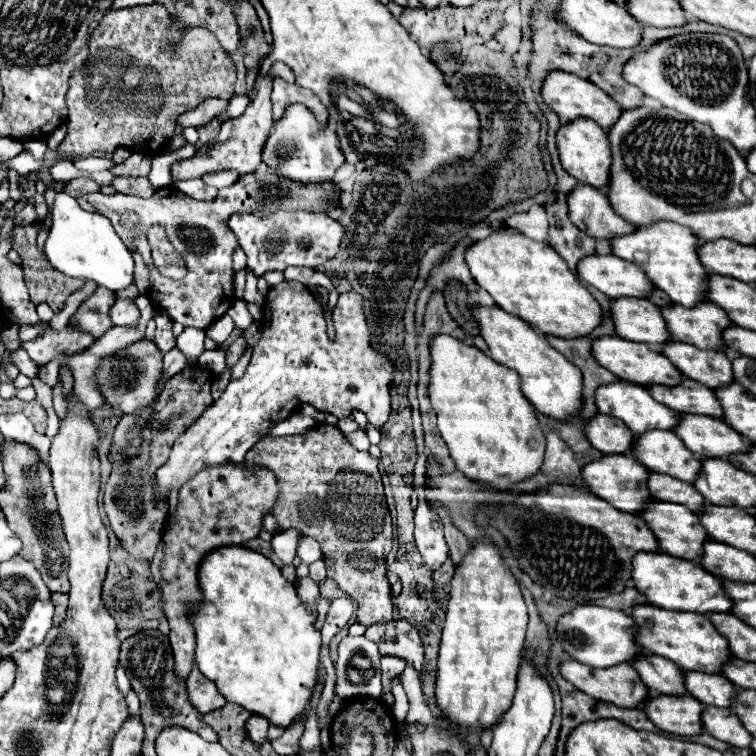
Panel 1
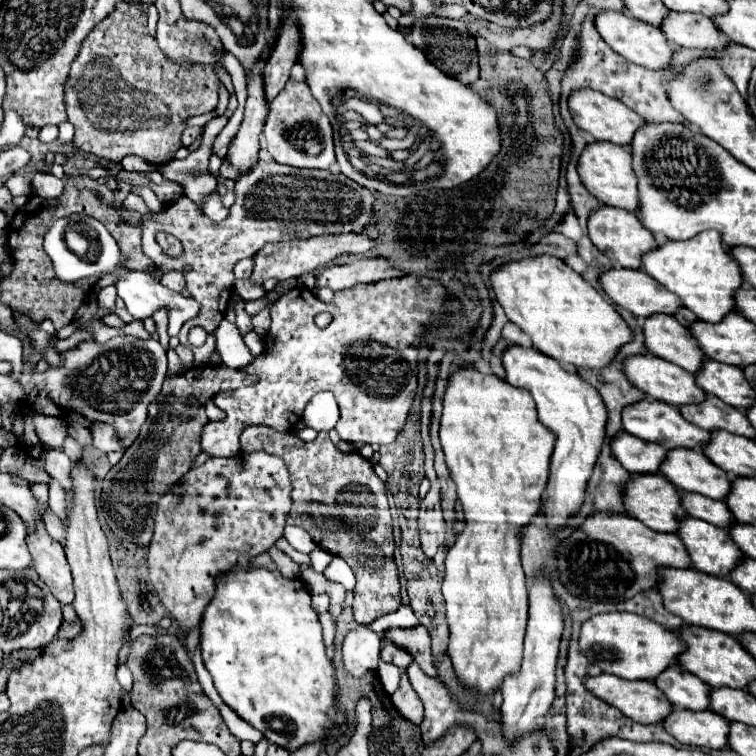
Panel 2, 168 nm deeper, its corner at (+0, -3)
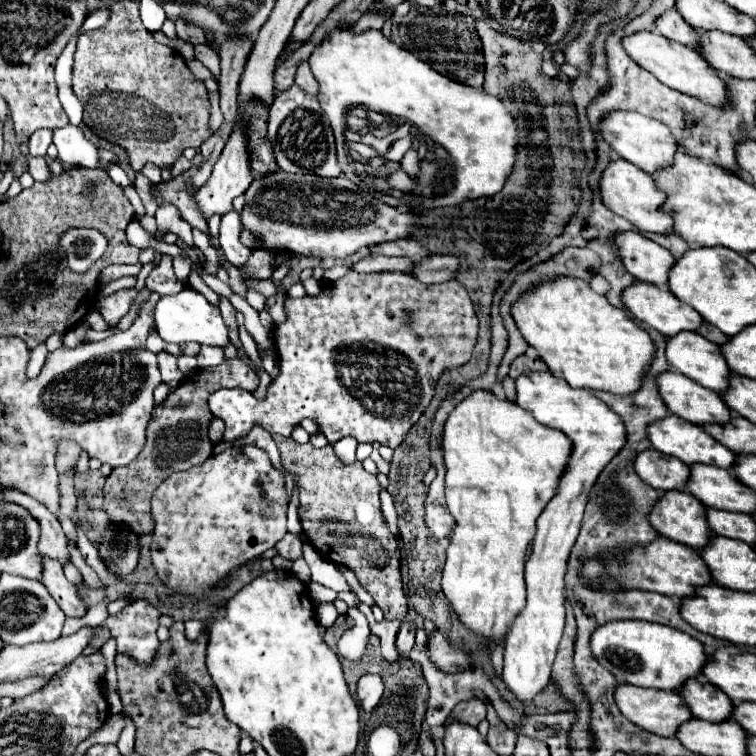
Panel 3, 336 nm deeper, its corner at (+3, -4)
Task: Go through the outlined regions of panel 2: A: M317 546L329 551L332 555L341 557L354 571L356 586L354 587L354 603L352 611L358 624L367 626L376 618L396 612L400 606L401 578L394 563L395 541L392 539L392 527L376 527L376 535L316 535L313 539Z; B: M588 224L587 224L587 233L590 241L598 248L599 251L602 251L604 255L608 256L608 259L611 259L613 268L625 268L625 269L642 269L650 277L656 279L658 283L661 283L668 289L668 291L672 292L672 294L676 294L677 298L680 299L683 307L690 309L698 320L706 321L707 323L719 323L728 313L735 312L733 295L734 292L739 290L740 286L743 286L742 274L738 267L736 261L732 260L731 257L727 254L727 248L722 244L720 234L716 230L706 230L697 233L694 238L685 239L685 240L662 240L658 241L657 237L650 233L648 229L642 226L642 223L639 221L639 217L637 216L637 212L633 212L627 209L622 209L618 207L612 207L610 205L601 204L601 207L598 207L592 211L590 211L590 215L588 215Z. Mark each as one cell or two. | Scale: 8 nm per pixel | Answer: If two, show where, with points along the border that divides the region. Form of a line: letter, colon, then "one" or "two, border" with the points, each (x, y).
A: one
B: two, border (659, 242), (641, 256), (641, 267)

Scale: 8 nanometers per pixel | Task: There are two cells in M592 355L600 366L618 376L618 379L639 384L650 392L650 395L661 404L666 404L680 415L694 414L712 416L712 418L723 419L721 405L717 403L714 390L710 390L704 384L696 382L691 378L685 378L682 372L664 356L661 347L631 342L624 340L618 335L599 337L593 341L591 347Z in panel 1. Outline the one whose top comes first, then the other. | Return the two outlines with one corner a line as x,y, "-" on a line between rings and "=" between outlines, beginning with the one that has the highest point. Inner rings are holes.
618,335
599,337
593,341
591,347
592,355
600,366
607,368
608,371
618,376
618,379
639,384
639,386
649,388
652,385
673,387
680,385
684,381
682,372
664,356
661,347
631,342
624,340
=
684,378
680,385
673,387
652,385
648,388
648,392
657,402
666,404
680,415
694,414
724,418
714,390
691,378

